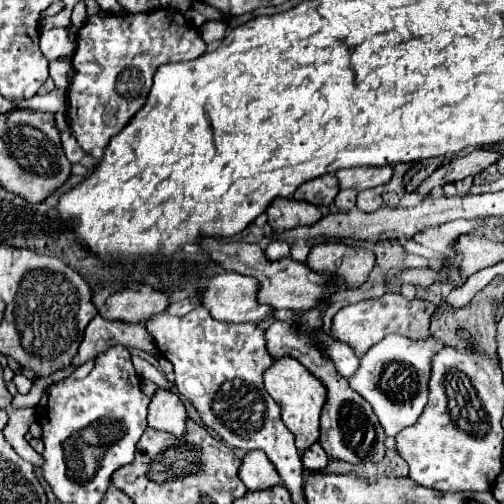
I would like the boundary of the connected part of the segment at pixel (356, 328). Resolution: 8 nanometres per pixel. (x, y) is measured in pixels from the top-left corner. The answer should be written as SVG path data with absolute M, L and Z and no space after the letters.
M384 294L374 300L362 300L358 304L350 304L342 308L334 316L334 326L332 332L338 340L350 344L354 352L362 358L376 342L380 342L386 334L400 334L412 340L424 340L430 338L430 318L436 312L436 304L428 300L406 300L400 294Z

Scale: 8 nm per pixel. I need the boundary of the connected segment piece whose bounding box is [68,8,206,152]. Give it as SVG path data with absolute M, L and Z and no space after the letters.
M158 8L148 14L90 16L78 32L78 46L72 60L74 78L68 92L70 130L78 144L86 152L106 148L110 138L146 104L158 66L194 60L204 52L206 44L198 28L170 8Z

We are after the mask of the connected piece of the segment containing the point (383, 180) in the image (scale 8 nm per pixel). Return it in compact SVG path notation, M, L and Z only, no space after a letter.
M380 166L380 168L342 168L336 172L336 178L340 180L340 188L354 188L354 190L368 190L382 184L388 184L392 178L392 166Z

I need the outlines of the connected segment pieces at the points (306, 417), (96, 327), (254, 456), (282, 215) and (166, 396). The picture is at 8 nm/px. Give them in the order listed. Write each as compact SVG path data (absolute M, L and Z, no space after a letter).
M284 356L284 358L278 358L274 362L274 366L270 366L270 370L266 370L264 386L266 386L268 394L280 406L284 424L296 436L298 452L304 454L314 442L318 442L318 436L320 436L320 432L318 432L320 430L320 414L322 414L322 408L326 404L324 384L314 374L310 374L310 370L304 368L298 360Z
M96 314L84 332L84 340L82 340L78 356L74 358L72 364L80 366L86 360L96 358L100 352L108 350L114 344L138 348L138 350L144 350L146 354L150 354L154 358L160 358L160 352L156 350L154 340L148 334L148 330L144 328L144 324L106 320L100 314Z
M260 450L248 452L240 466L240 480L248 490L266 490L278 486L282 480L274 468L274 464Z
M276 198L272 206L266 210L266 214L268 214L268 224L276 232L284 232L296 226L312 226L322 218L318 206L294 198Z
M158 388L148 408L148 426L154 430L168 432L176 438L184 438L186 420L188 420L188 414L180 396Z

